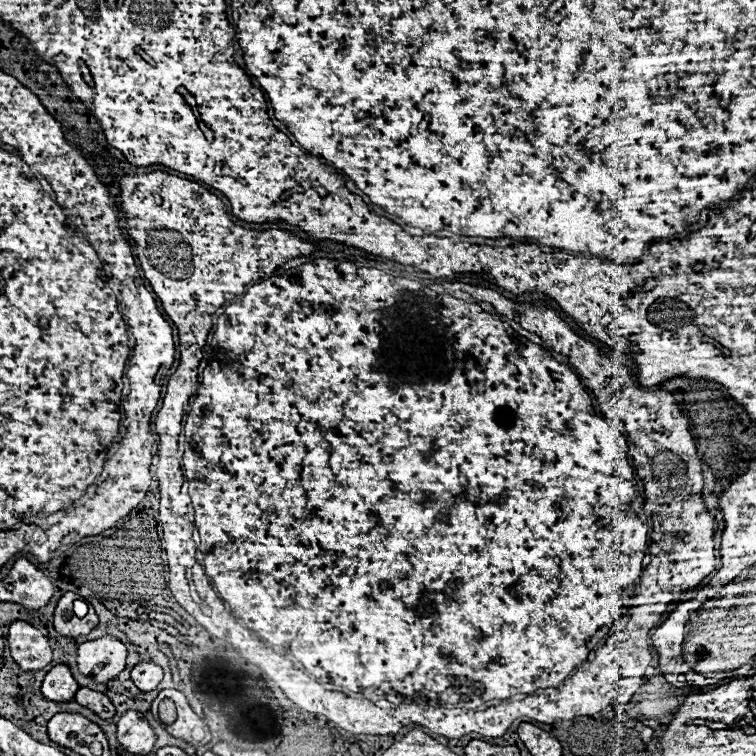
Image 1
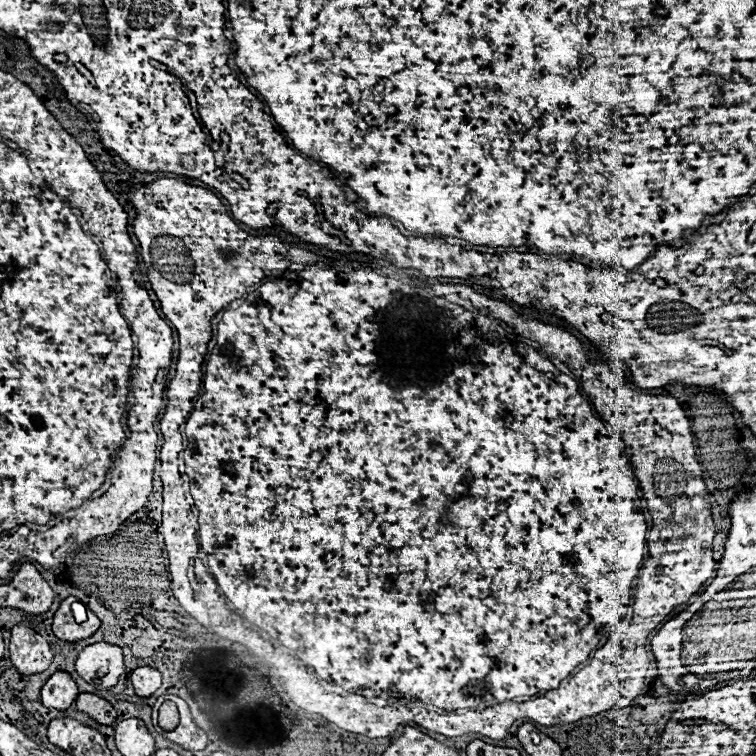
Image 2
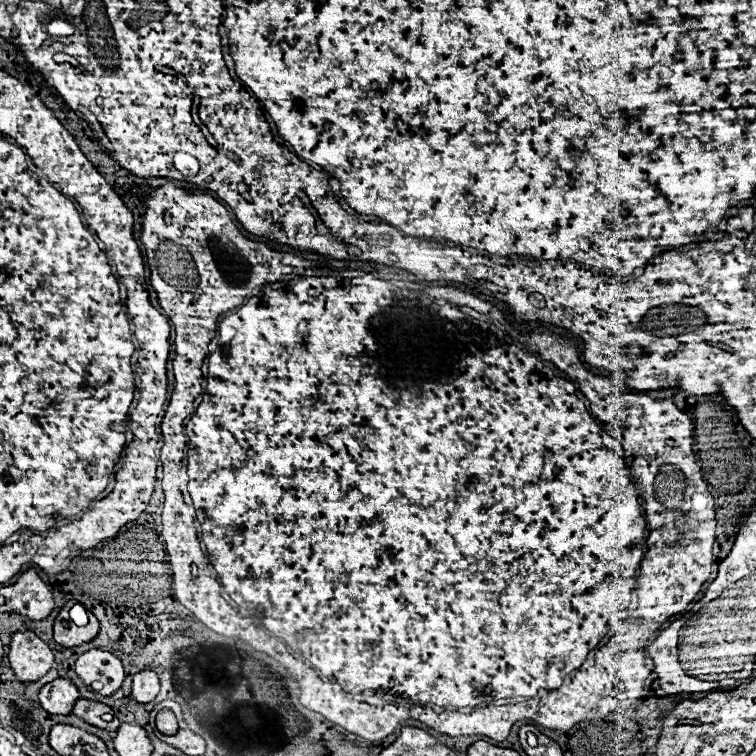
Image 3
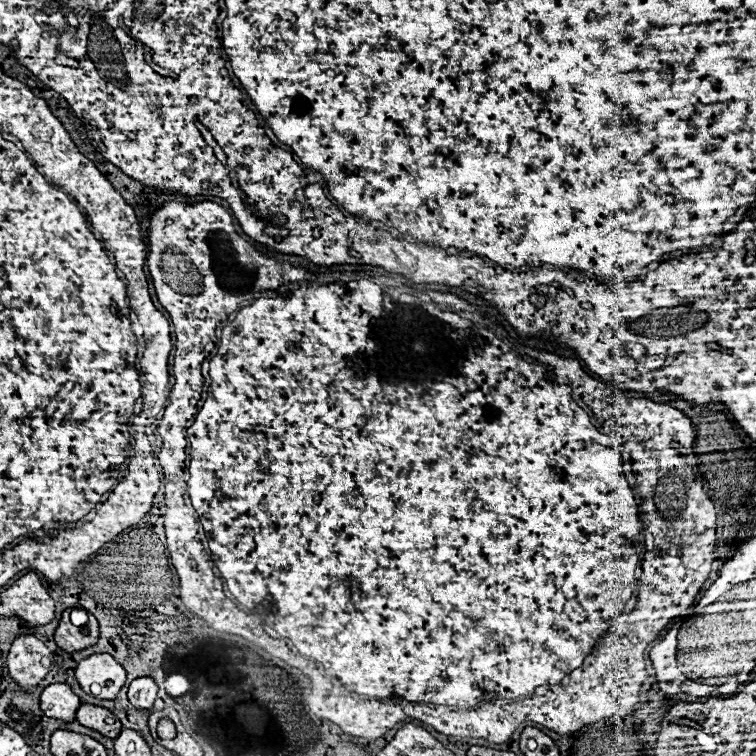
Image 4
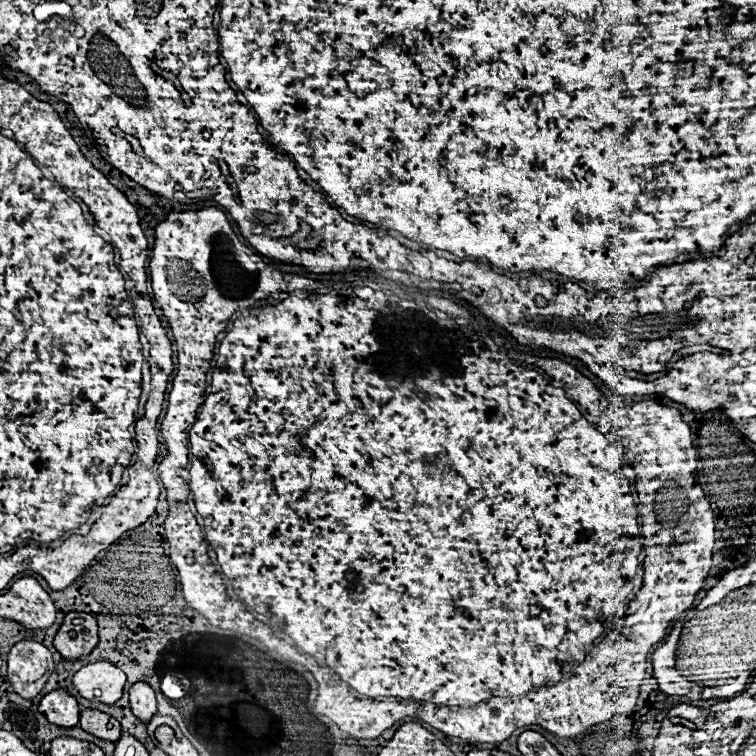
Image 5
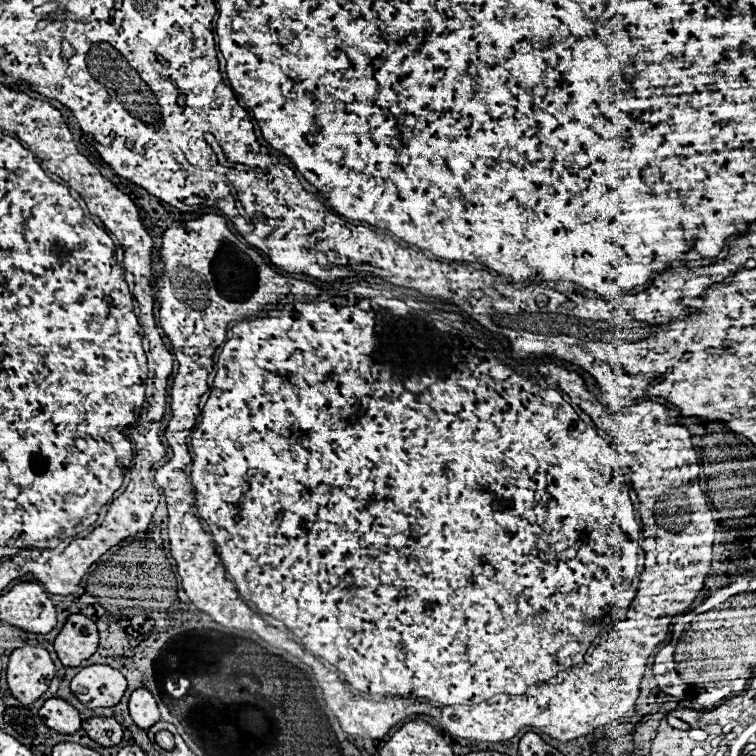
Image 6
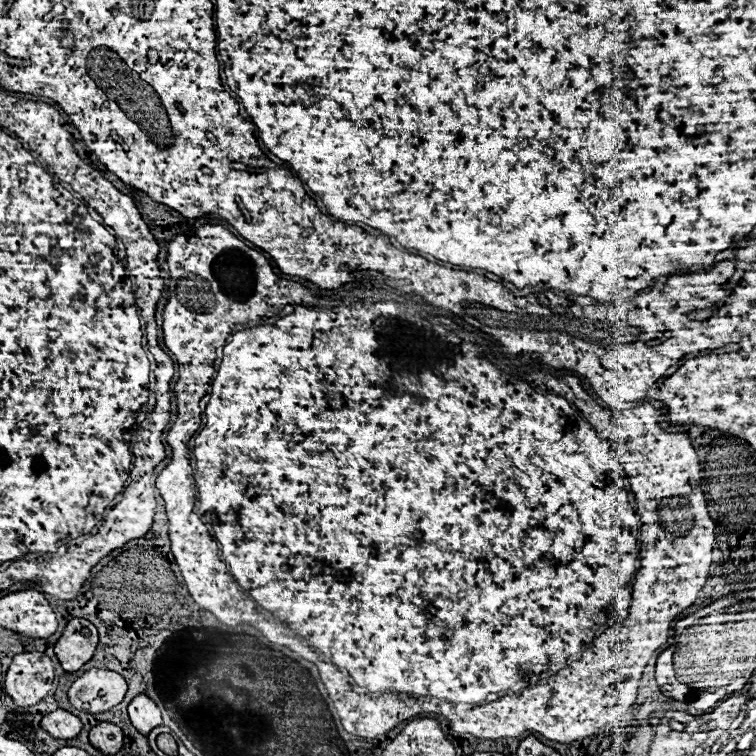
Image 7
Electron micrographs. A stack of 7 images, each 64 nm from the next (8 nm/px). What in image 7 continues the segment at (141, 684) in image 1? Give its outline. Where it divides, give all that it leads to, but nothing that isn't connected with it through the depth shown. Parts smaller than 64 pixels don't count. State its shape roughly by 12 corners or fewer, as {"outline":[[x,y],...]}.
{"outline":[[146,694],[130,702],[128,714],[142,736],[162,726],[160,710]]}

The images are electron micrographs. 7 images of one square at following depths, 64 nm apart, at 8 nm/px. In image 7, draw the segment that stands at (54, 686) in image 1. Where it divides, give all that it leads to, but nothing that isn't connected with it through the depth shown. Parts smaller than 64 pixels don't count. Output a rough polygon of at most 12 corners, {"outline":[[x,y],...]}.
{"outline":[[66,712],[46,714],[40,726],[54,738],[72,740],[82,722]]}

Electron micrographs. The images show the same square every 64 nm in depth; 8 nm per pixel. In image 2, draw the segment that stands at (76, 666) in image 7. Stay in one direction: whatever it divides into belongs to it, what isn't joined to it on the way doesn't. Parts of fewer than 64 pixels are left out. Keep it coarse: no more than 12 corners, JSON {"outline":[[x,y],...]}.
{"outline":[[66,598],[54,614],[52,630],[64,642],[90,638],[100,620],[88,612],[88,622],[76,624]]}

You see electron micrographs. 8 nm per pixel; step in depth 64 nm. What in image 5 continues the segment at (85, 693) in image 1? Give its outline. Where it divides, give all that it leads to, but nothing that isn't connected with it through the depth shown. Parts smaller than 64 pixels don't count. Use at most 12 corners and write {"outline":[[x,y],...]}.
{"outline":[[80,712],[80,728],[108,742],[120,740],[120,722],[104,712]]}

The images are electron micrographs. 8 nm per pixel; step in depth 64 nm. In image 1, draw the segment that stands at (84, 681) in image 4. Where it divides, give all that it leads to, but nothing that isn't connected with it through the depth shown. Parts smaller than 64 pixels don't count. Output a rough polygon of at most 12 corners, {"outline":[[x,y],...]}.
{"outline":[[110,636],[78,646],[78,668],[98,682],[114,680],[126,646]]}

